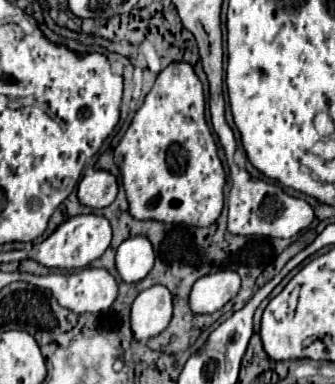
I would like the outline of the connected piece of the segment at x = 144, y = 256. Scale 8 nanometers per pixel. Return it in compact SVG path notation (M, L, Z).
M144 235L126 239L116 249L116 269L124 283L142 281L154 267L154 251Z

